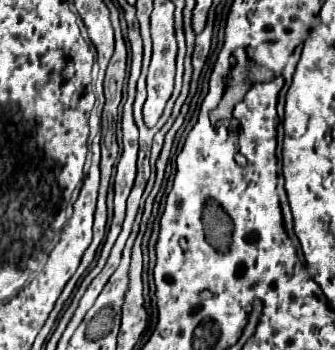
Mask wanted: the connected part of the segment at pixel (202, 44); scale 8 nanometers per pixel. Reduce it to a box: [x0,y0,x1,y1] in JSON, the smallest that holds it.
[192,26,212,84]

